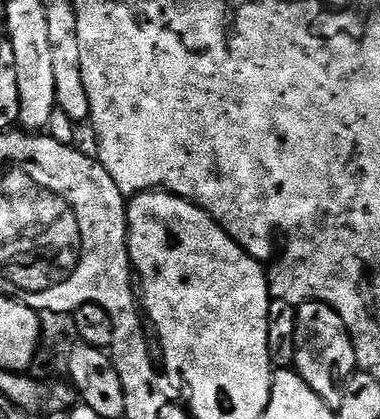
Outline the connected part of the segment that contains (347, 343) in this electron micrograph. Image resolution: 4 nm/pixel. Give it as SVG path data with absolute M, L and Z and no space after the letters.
M303 302L297 307L292 345L294 345L293 369L297 370L299 376L320 397L327 400L337 399L343 393L346 383L359 369L358 353L344 320L331 306L323 302Z

